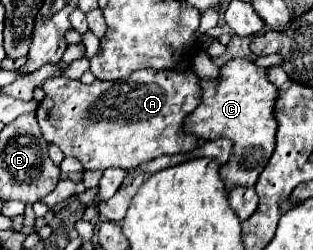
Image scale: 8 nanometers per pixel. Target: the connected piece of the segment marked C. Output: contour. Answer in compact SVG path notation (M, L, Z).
M231 59L221 67L217 79L199 79L201 103L183 121L183 131L195 135L199 141L211 141L227 137L233 141L231 159L221 165L219 175L225 181L227 193L235 187L253 187L259 173L267 165L275 149L275 87L265 75L265 69L255 67L247 59Z

